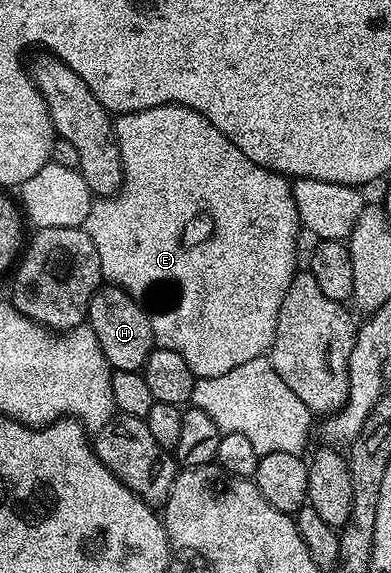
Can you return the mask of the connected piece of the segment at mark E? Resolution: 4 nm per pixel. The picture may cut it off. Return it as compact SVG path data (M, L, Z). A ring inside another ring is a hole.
M158 105L136 113L120 113L114 118L113 124L123 164L123 188L114 197L92 200L85 222L89 239L93 239L93 247L97 247L97 259L101 259L104 278L110 284L124 289L130 297L155 297L155 306L150 306L149 316L156 346L177 351L177 355L189 363L196 378L225 375L225 371L233 371L233 367L241 367L241 363L249 363L249 359L264 356L275 342L281 299L285 299L285 291L289 291L289 283L297 272L295 248L299 245L301 226L291 194L292 182L281 173L274 173L272 169L253 163L249 155L245 155L230 139L221 135L221 131L217 131L217 127L213 127L213 123L209 123L209 119L205 119L202 113L184 105Z

